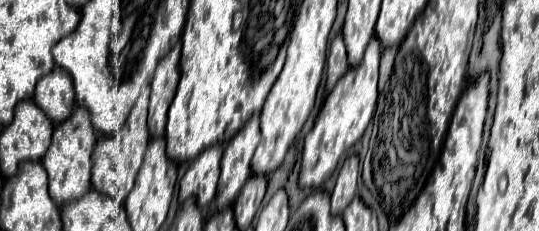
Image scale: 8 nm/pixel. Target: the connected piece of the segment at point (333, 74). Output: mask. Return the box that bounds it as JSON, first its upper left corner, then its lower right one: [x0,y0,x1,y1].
[326,34,348,90]

